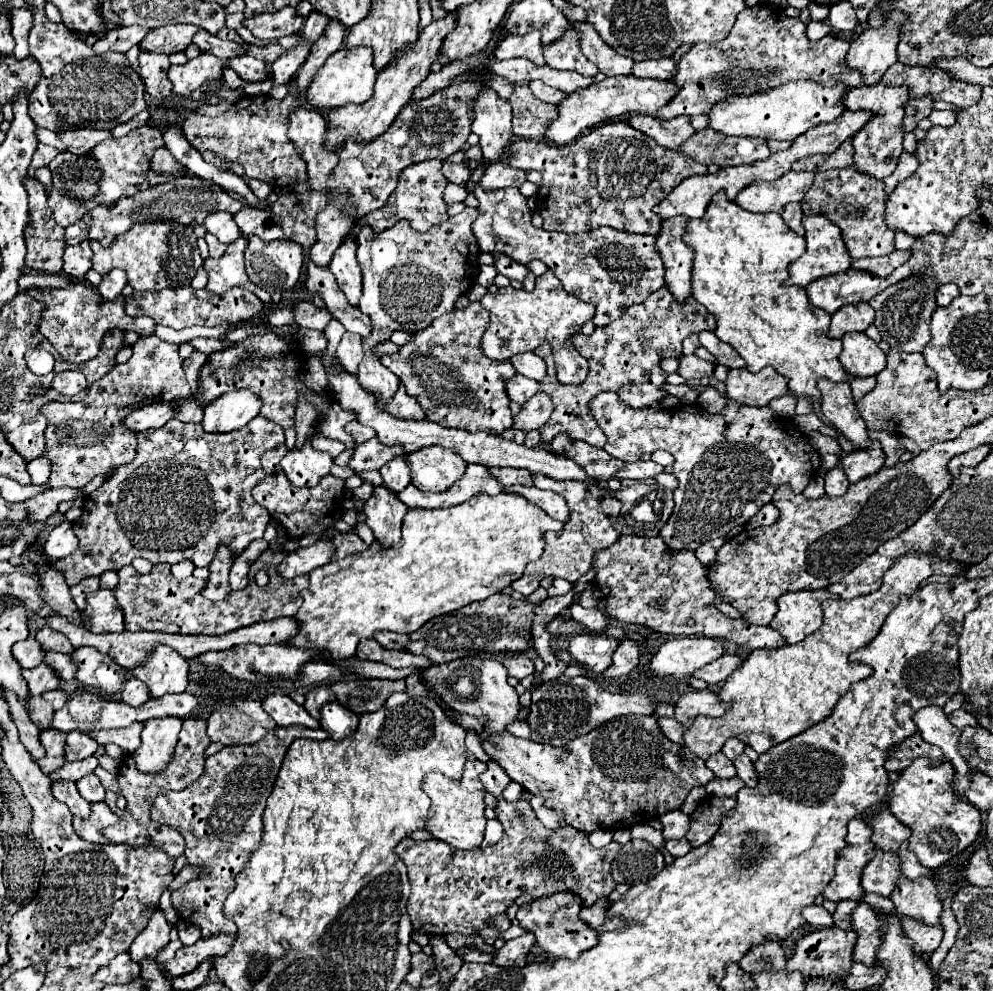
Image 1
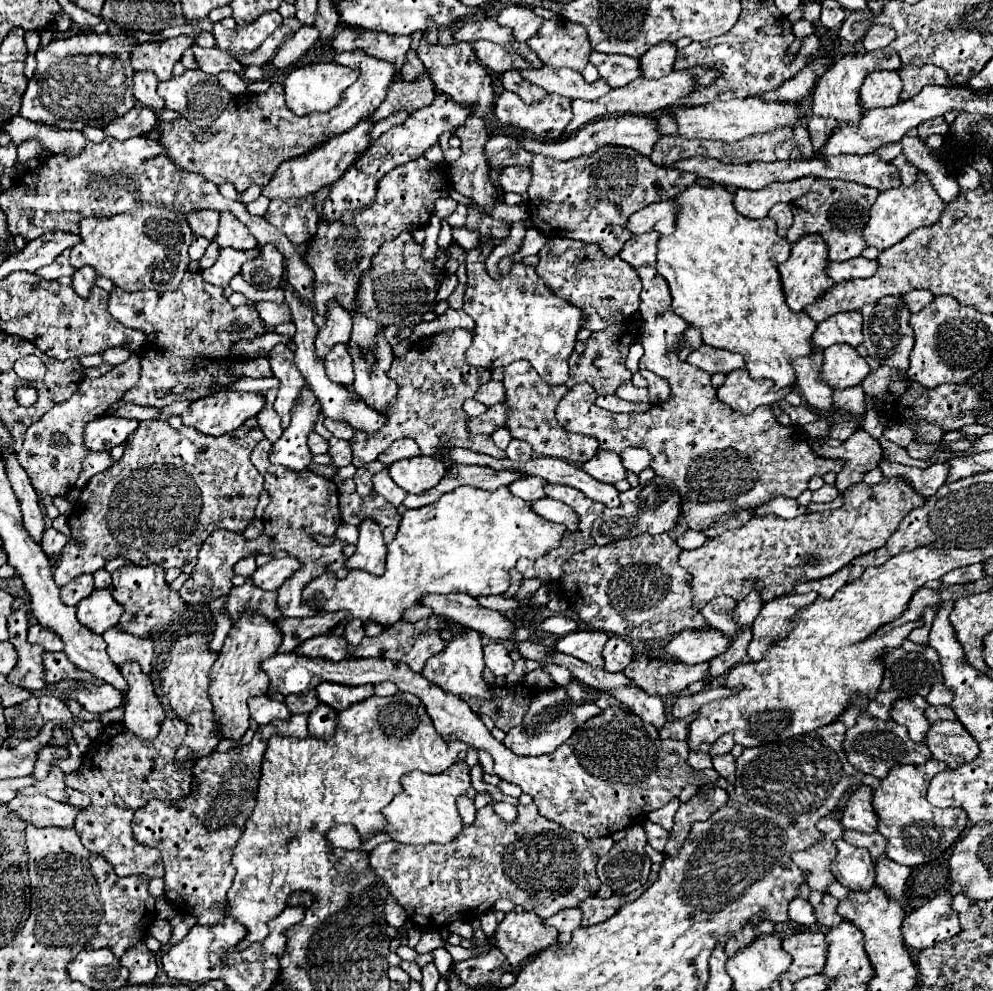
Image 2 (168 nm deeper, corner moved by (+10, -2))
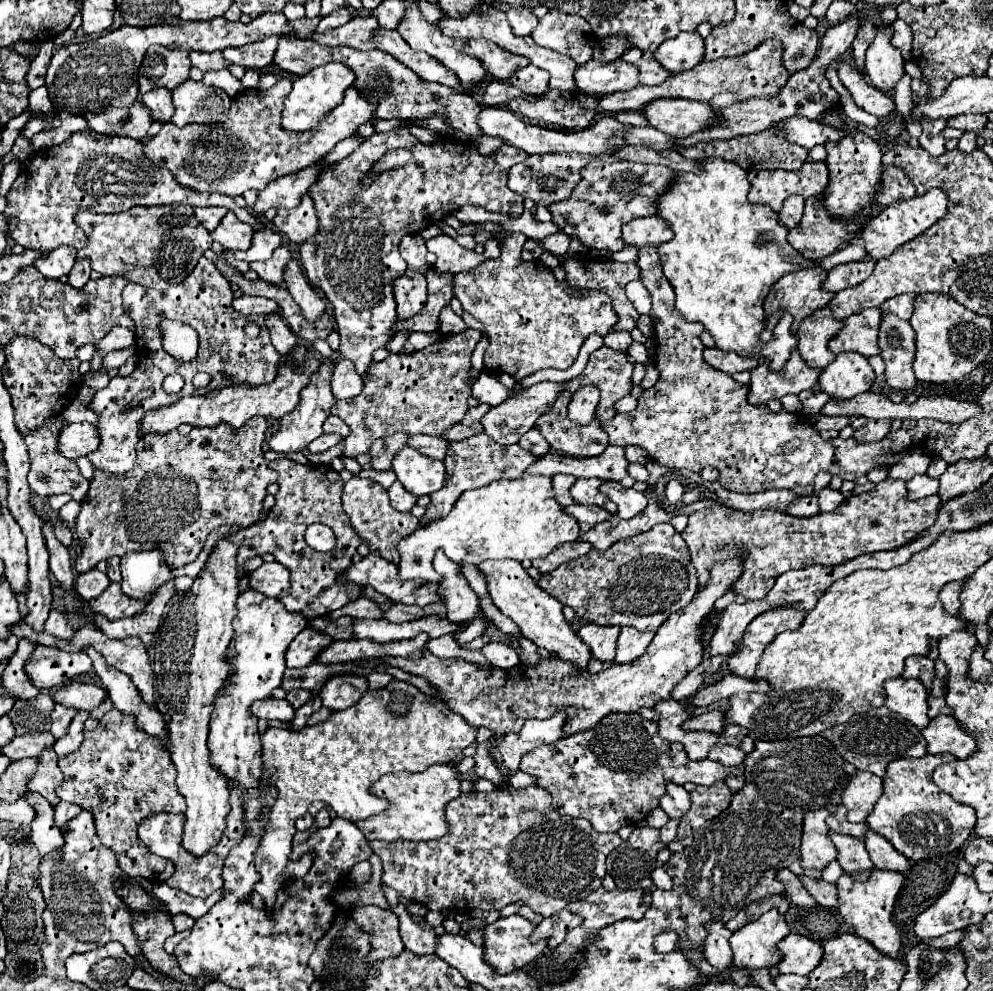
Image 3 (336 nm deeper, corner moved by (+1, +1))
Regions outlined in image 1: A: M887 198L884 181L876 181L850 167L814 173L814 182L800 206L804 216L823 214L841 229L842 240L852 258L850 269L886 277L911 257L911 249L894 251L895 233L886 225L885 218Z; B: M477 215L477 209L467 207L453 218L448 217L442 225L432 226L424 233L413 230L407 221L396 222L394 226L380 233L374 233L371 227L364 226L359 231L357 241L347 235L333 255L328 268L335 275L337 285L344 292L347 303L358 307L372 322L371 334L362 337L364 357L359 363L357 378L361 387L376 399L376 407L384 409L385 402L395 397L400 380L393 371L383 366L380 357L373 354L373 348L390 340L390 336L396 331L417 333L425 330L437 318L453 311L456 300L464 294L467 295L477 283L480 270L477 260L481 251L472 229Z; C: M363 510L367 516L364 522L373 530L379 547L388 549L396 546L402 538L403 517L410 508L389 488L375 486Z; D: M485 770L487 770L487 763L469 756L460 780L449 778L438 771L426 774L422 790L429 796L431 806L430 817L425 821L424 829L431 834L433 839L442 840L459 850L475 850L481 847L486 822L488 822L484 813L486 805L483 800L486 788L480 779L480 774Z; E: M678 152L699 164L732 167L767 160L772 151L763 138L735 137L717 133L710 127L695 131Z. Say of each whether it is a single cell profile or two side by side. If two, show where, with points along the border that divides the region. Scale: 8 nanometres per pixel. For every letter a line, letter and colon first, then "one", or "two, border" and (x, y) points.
A: two, border (893, 251), (883, 255), (852, 259)
B: two, border (357, 241), (355, 257), (361, 271), (361, 295), (358, 306)
C: one
D: one
E: one

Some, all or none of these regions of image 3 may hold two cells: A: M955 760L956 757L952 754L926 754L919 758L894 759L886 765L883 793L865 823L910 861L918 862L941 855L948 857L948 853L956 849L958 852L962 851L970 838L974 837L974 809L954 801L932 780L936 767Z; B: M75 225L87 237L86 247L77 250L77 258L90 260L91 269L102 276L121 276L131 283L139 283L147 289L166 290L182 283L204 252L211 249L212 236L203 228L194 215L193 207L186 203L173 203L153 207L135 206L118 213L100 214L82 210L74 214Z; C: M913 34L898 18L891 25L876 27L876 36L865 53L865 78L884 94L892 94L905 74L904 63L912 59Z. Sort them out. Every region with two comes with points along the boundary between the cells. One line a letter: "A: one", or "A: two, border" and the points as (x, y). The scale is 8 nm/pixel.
A: one
B: one
C: two, border (891, 25), (893, 30), (891, 43), (905, 60)

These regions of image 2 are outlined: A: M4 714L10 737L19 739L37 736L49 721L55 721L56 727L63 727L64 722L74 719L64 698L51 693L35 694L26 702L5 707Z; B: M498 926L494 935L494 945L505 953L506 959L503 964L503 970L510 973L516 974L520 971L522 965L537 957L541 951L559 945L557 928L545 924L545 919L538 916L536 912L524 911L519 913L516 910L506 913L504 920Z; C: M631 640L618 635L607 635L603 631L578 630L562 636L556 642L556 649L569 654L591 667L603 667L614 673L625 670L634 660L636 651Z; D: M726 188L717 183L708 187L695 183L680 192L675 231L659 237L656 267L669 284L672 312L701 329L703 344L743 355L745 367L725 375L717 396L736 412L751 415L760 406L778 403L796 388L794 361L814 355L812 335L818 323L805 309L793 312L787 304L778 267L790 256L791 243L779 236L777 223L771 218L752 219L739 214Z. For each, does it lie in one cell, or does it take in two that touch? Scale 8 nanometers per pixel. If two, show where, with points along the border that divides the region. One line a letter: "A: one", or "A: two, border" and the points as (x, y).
A: two, border (38, 694), (38, 713), (45, 722)
B: one
C: two, border (610, 635), (601, 650), (602, 666)
D: two, border (745, 368), (753, 378), (767, 378), (778, 387), (790, 386), (793, 389)

